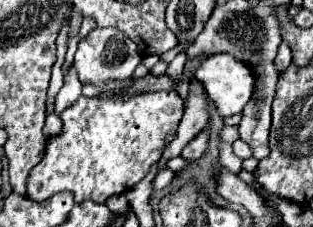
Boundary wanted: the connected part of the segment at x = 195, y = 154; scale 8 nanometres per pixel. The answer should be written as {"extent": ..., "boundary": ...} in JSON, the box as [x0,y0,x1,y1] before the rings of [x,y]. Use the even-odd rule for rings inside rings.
{"extent":[182,128,210,160],"boundary":[[[204,128],[202,134],[198,134],[198,138],[192,138],[184,150],[182,150],[182,158],[186,160],[196,160],[204,154],[204,150],[208,148],[208,138],[210,138],[210,128]]]}

